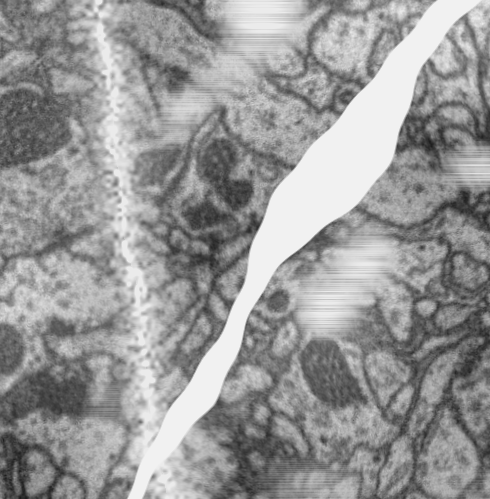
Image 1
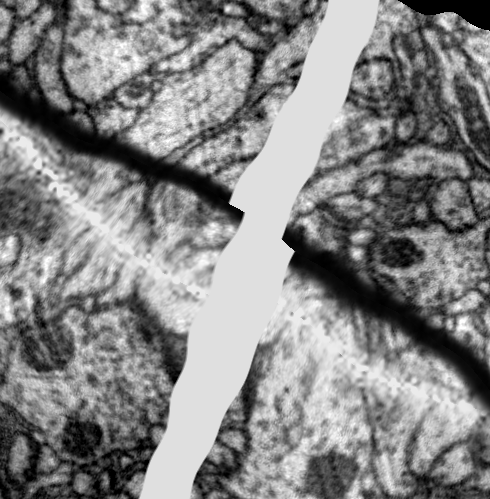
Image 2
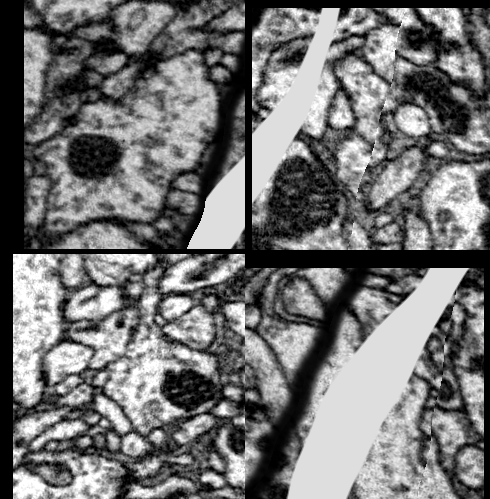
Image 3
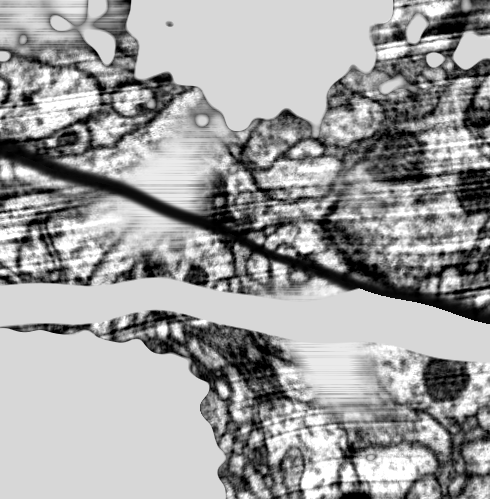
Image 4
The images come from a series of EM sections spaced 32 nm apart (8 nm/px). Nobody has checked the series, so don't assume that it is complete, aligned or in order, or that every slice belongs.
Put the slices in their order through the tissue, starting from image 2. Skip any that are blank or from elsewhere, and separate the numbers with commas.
2, 4, 3, 1

